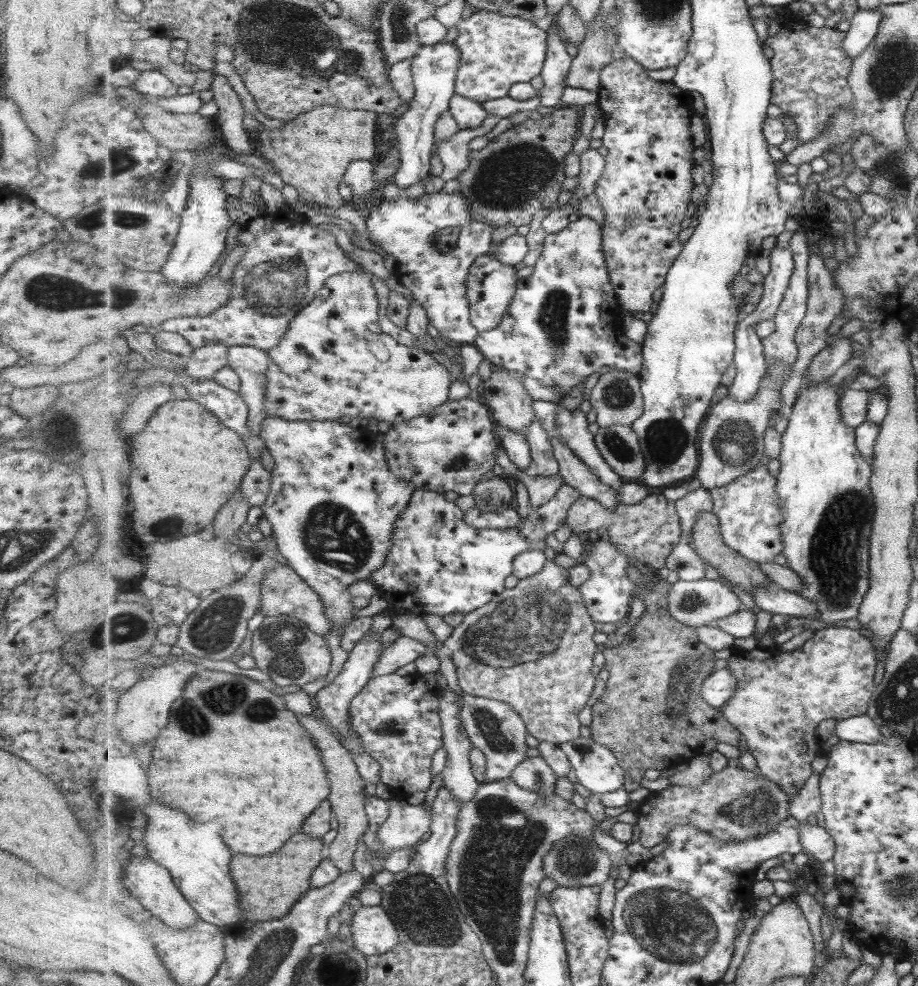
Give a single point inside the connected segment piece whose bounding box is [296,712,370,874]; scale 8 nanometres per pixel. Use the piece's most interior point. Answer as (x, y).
(347, 795)

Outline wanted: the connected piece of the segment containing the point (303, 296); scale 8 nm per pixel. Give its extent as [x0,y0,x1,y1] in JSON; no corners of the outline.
[159,214,362,379]

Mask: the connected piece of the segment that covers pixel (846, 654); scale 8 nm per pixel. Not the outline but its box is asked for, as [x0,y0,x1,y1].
[720,627,876,796]

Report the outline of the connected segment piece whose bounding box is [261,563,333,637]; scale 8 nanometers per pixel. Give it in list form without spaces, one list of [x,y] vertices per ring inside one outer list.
[[[277,563],[274,570],[265,577],[262,584],[261,614],[265,618],[267,616],[292,615],[294,618],[305,622],[312,632],[321,637],[327,637],[333,629],[331,620],[326,616],[322,596],[319,596],[319,593],[311,588],[311,585],[307,584],[303,577],[299,576],[299,573],[295,572],[295,569],[291,568],[289,564]]]

